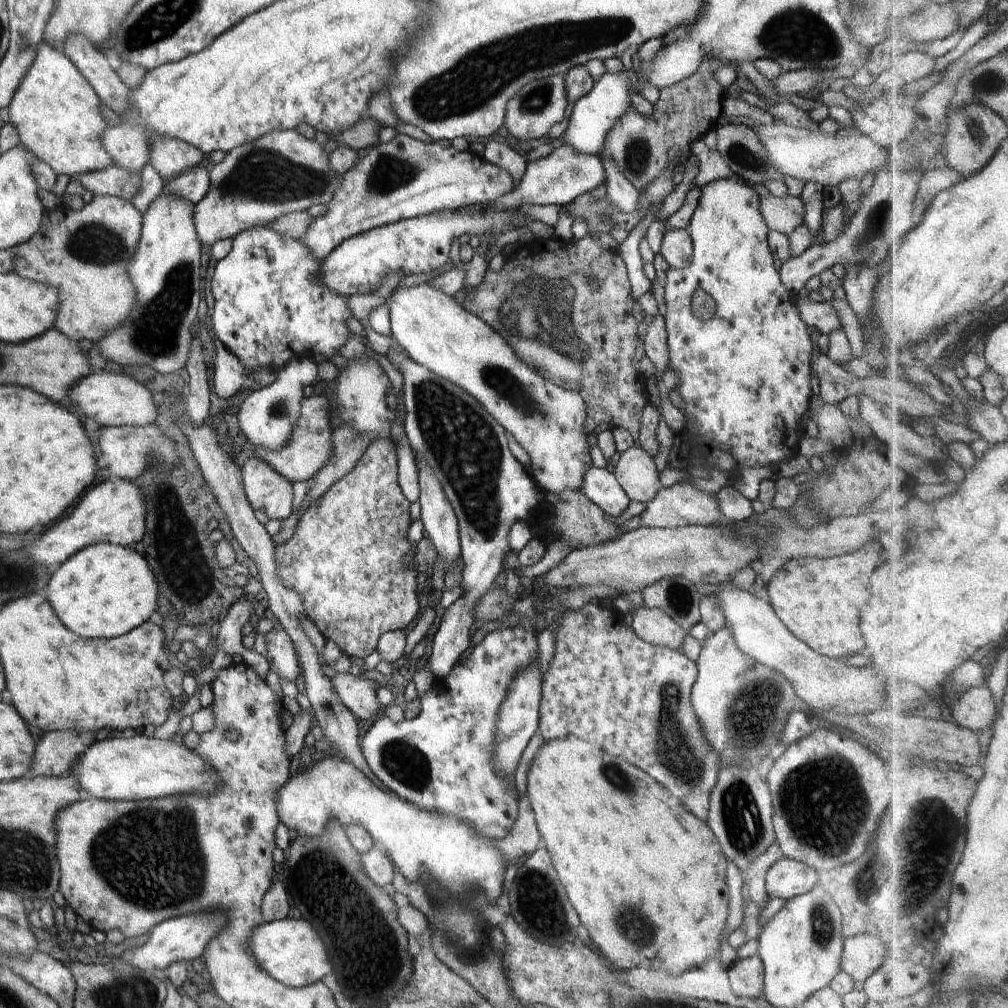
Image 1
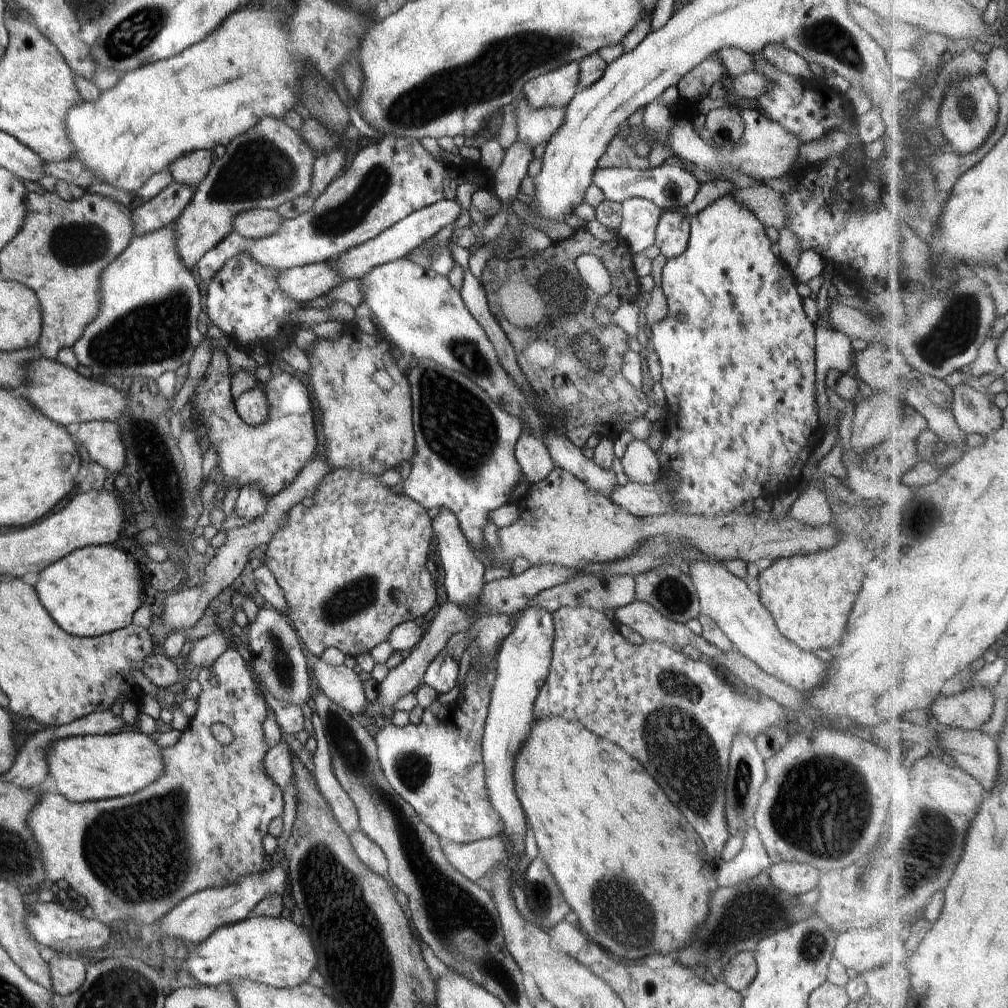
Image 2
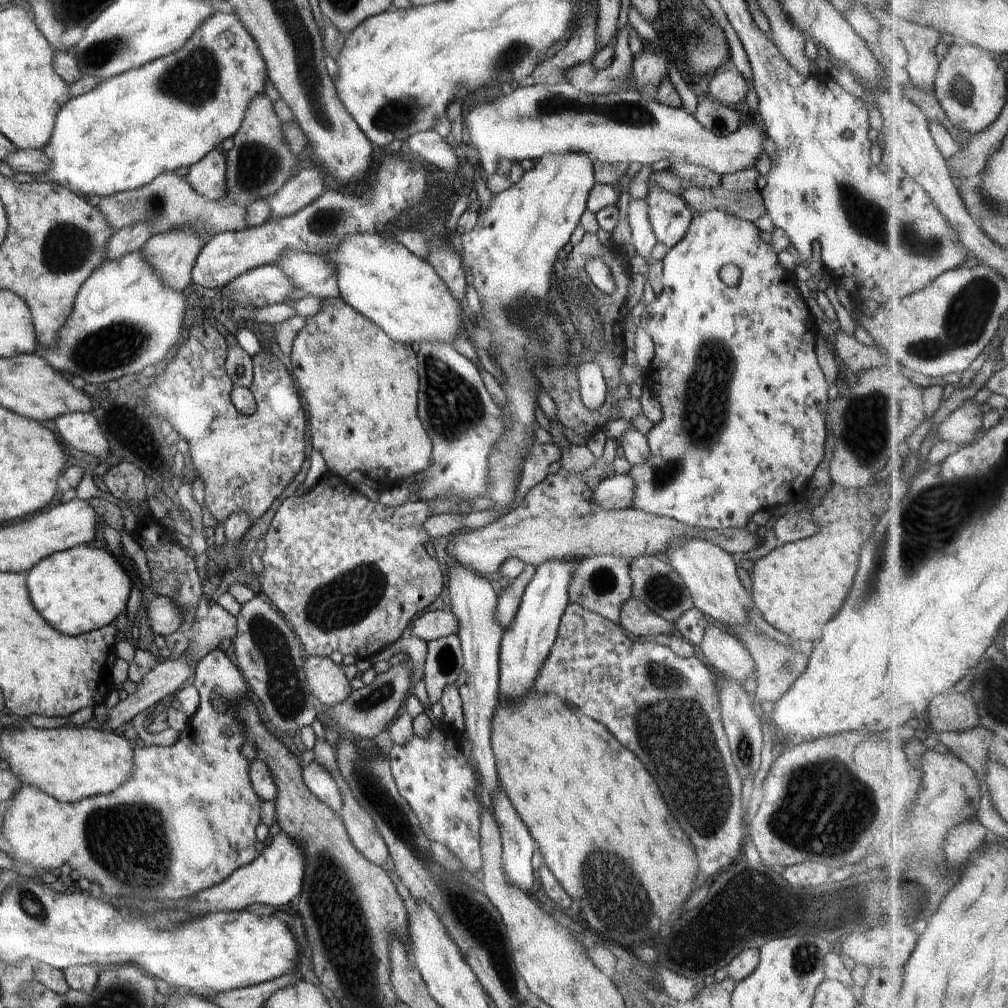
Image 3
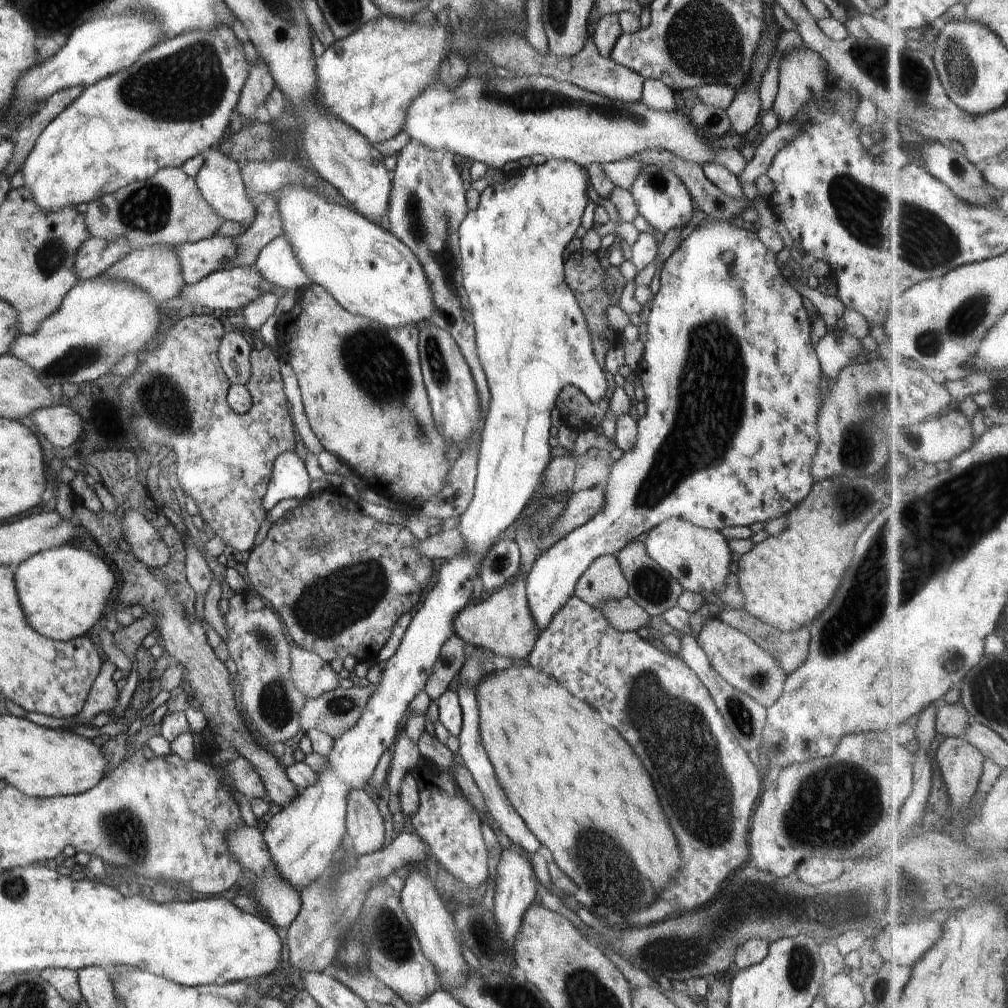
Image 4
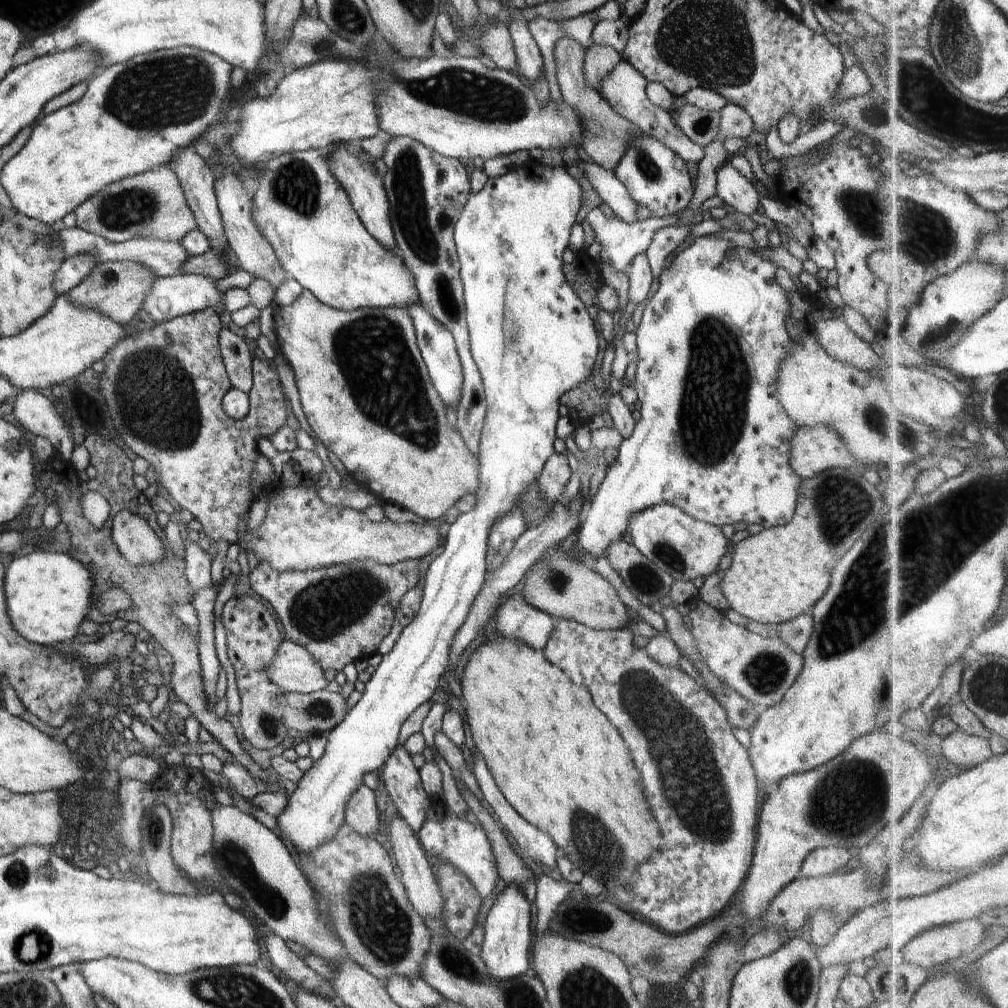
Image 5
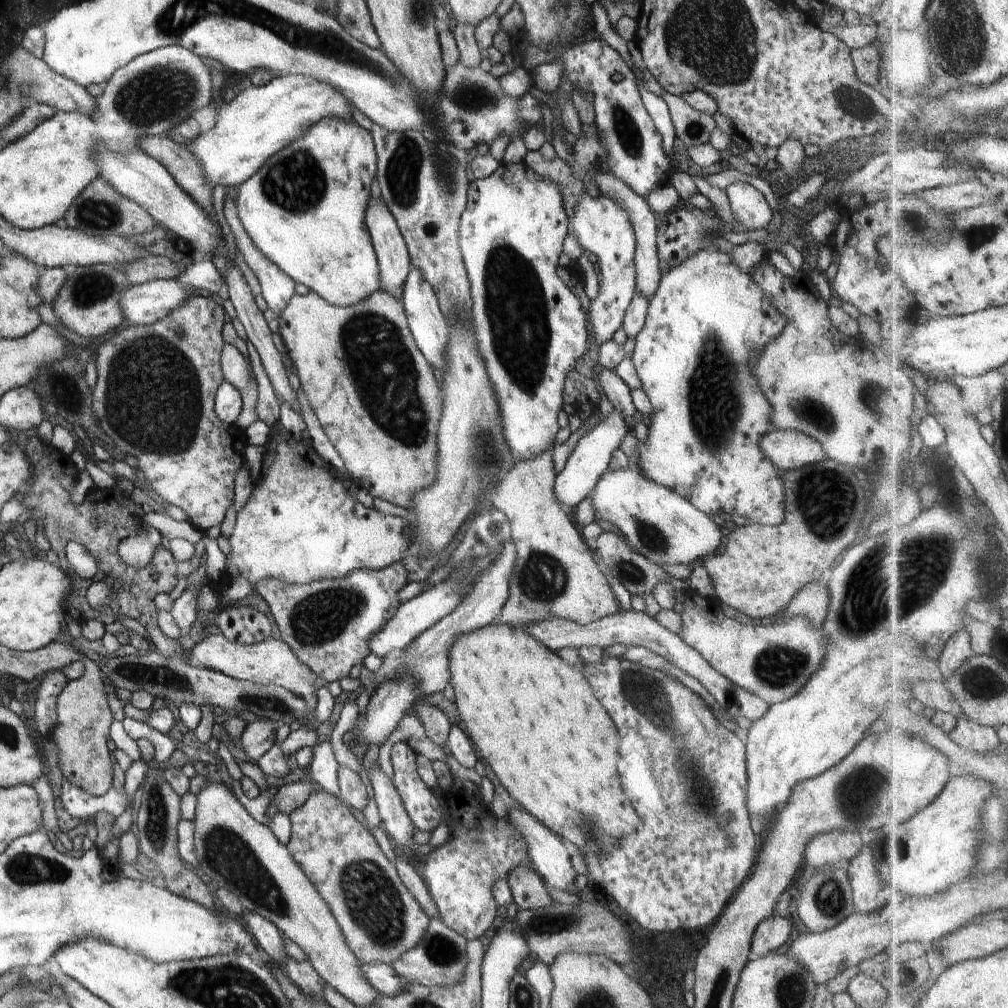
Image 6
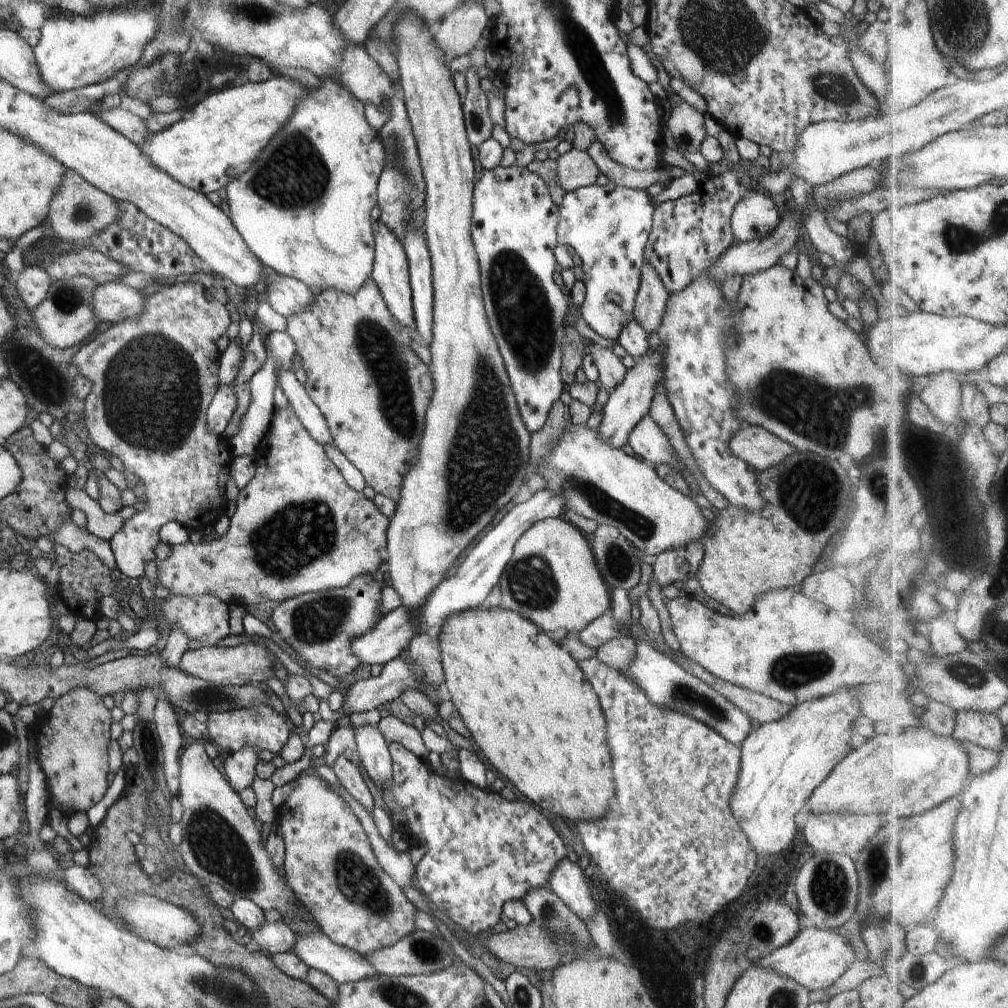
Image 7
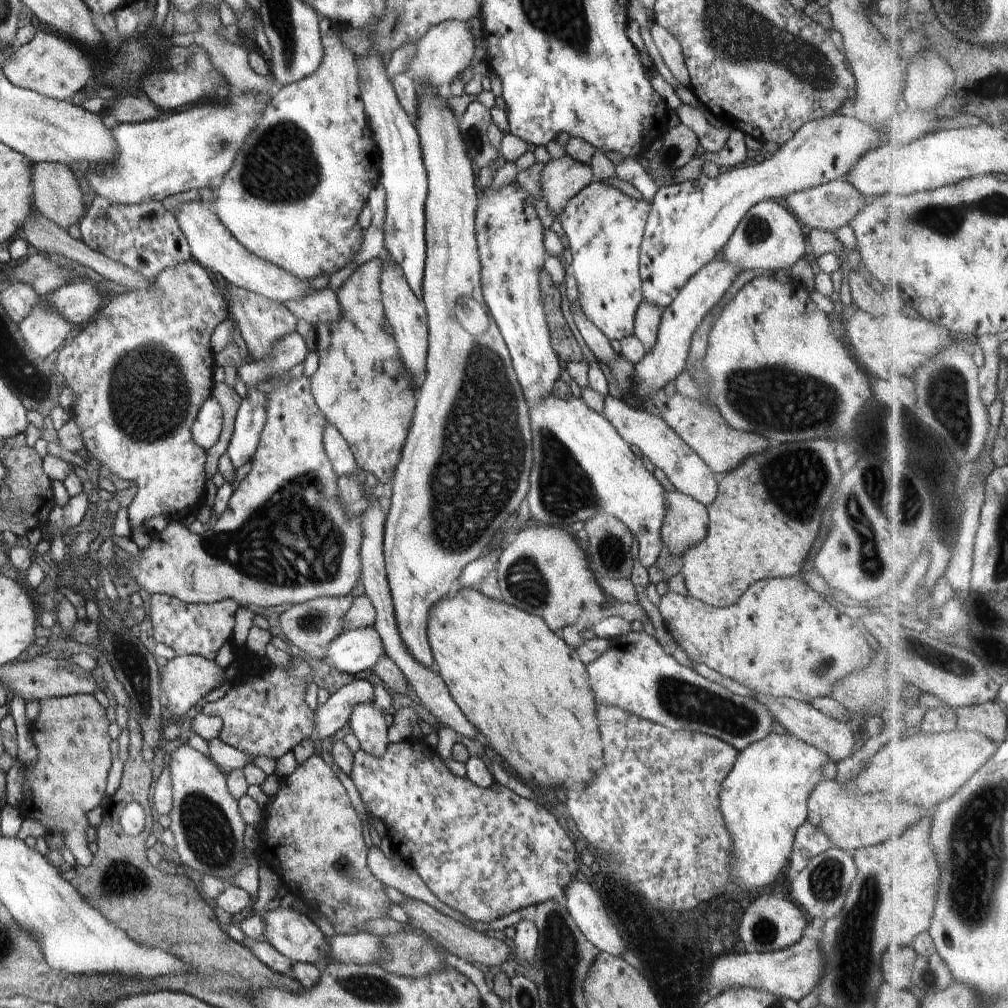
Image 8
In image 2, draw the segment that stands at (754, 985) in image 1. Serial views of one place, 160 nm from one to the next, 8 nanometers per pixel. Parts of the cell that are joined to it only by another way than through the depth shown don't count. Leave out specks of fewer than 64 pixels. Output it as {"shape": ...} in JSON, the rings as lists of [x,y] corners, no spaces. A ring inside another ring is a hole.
{"shape":[[[742,951],[730,958],[724,967],[721,980],[735,991],[744,992],[754,980],[757,964],[753,951]]]}

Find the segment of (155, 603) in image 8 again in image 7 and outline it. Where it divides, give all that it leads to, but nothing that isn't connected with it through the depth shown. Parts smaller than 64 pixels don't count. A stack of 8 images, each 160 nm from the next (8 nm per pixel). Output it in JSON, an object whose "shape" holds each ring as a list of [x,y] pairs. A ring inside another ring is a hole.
{"shape":[[[172,594],[162,604],[162,610],[170,629],[182,629],[188,640],[199,640],[204,647],[217,646],[219,640],[233,633],[228,622],[228,604],[216,595],[187,597]]]}

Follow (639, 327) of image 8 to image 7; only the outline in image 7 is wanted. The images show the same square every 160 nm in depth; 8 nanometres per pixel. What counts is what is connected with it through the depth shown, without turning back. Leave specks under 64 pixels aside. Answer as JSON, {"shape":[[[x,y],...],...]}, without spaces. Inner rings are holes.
{"shape":[[[645,258],[641,266],[640,284],[633,316],[642,325],[648,336],[658,328],[668,297],[669,292],[663,285],[661,276]]]}

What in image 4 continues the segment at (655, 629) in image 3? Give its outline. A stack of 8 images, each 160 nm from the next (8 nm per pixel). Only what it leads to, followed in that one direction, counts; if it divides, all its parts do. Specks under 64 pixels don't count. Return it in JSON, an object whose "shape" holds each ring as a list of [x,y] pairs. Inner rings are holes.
{"shape":[[[629,596],[608,599],[601,611],[610,626],[622,632],[637,632],[640,628],[646,628],[651,619],[651,616]]]}

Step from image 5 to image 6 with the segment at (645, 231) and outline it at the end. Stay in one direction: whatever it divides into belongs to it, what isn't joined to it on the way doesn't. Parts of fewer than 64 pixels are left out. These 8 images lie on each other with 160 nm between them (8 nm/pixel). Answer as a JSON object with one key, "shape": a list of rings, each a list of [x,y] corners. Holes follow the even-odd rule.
{"shape":[[[585,190],[583,197],[577,202],[573,215],[569,217],[569,232],[575,234],[578,242],[584,250],[591,252],[593,261],[596,264],[596,270],[601,280],[599,282],[598,295],[590,301],[587,314],[588,327],[596,333],[599,346],[612,339],[614,332],[620,326],[623,326],[624,315],[628,306],[630,306],[634,291],[637,288],[635,275],[635,248],[637,245],[635,232],[629,222],[629,217],[620,209],[617,204],[607,196],[600,194],[598,198],[592,198]]]}

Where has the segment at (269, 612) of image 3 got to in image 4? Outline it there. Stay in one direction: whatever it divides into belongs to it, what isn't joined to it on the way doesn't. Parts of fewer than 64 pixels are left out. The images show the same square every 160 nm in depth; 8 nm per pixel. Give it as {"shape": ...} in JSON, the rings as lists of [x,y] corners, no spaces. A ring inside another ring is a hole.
{"shape":[[[254,590],[229,599],[225,623],[229,630],[229,639],[225,643],[229,657],[236,663],[236,684],[240,684],[242,690],[239,700],[250,716],[250,722],[269,744],[284,743],[302,729],[299,712],[306,700],[291,677],[290,651],[294,644],[288,642],[278,614]]]}

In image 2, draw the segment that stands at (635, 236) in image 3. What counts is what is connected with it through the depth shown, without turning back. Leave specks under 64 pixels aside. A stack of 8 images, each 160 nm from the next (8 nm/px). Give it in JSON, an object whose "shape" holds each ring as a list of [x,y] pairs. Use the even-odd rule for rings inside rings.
{"shape":[[[631,198],[621,202],[623,221],[617,230],[629,250],[640,253],[655,244],[655,230],[662,216],[662,210],[653,202],[641,198]]]}

